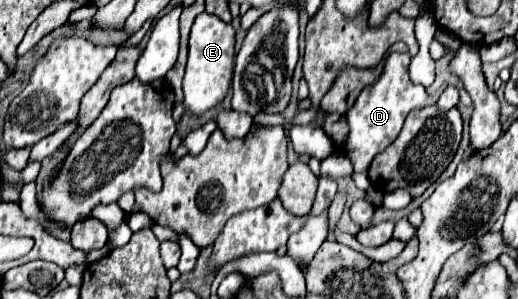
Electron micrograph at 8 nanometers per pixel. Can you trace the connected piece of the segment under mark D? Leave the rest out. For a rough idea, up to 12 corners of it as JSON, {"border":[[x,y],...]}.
{"border":[[410,54],[380,78],[346,110],[344,154],[356,170],[398,138],[412,110],[434,104],[410,82]]}

